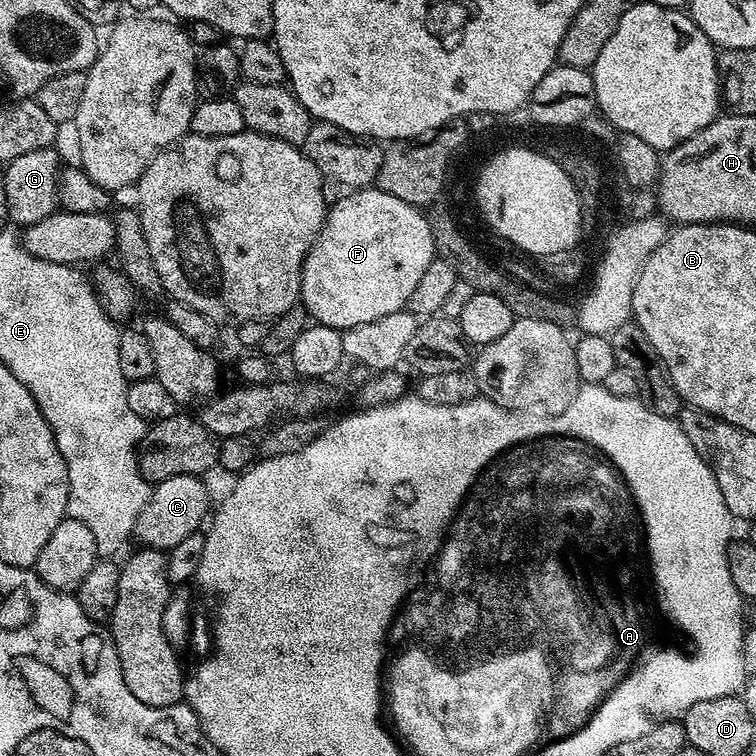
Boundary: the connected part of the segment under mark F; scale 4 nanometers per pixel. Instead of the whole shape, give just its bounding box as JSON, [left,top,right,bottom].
[300,186,438,330]

